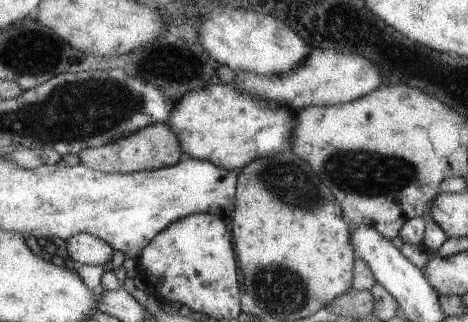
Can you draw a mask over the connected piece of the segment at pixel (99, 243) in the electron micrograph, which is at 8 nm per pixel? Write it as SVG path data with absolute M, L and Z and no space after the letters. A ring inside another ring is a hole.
M78 232L68 236L65 242L64 257L75 265L104 266L110 262L113 249L100 238L95 238L86 232Z

